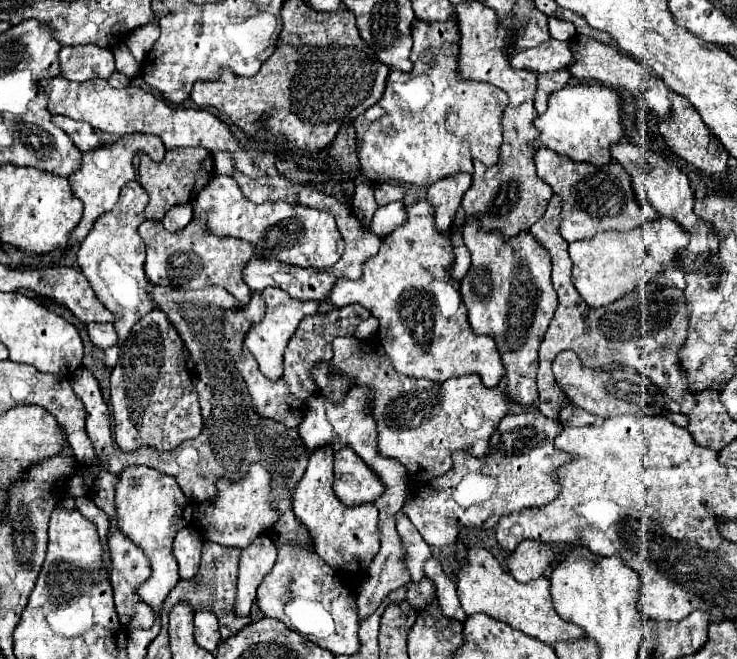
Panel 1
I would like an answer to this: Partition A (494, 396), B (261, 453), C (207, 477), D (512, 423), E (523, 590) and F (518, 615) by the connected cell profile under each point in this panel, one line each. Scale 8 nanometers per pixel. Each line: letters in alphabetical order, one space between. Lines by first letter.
A
B C
D
E F

